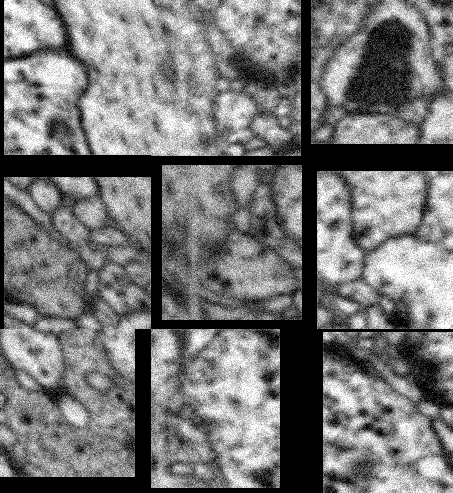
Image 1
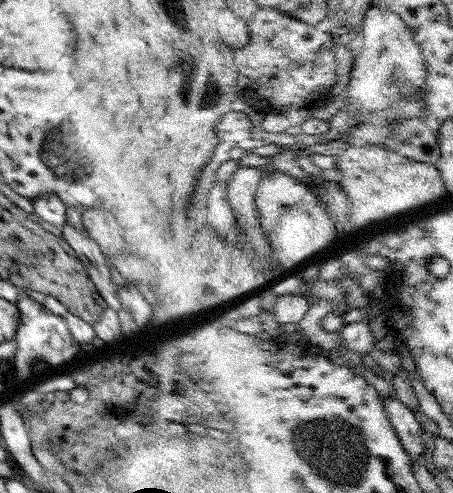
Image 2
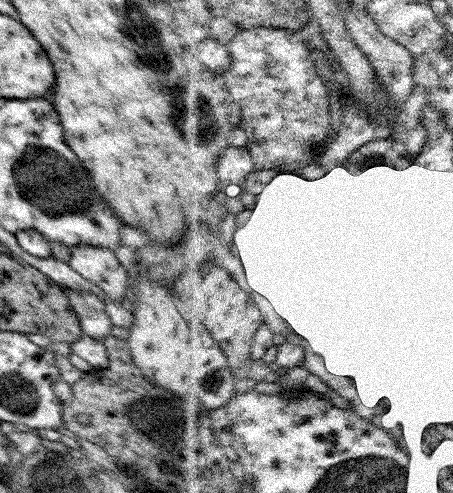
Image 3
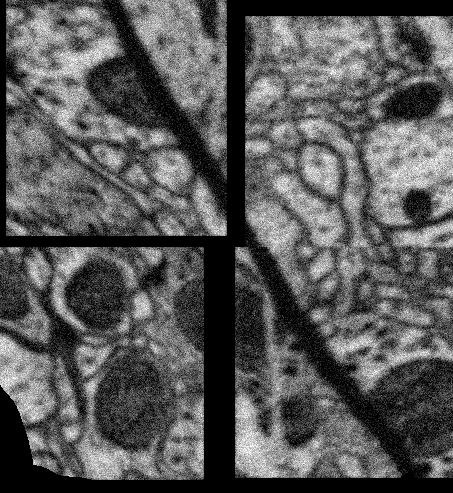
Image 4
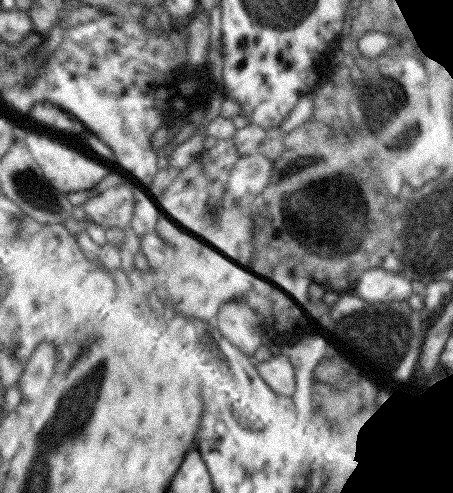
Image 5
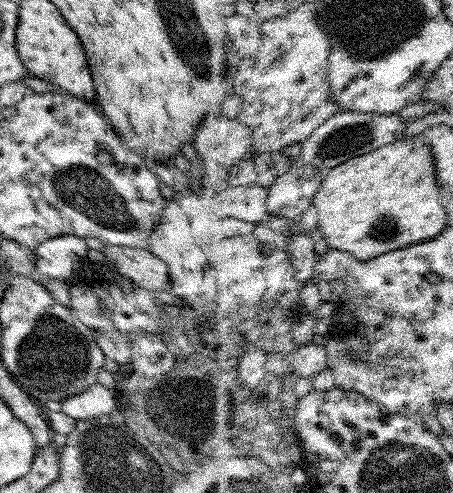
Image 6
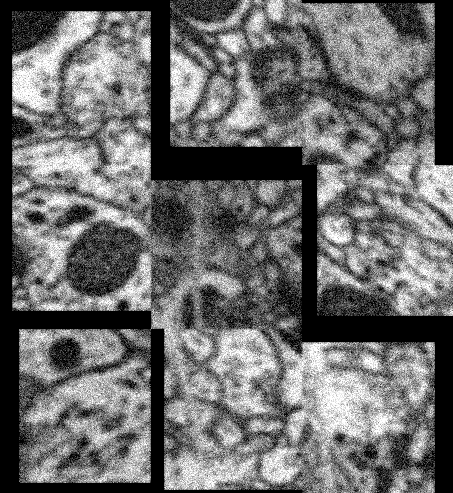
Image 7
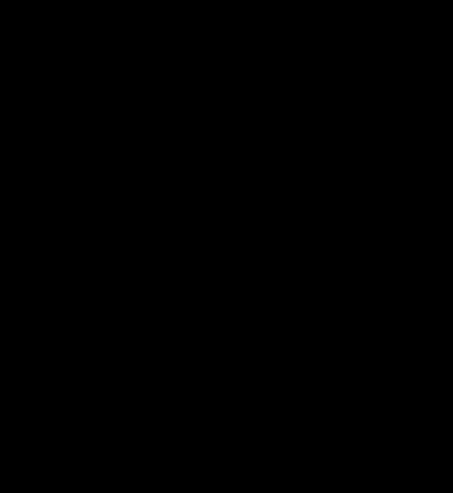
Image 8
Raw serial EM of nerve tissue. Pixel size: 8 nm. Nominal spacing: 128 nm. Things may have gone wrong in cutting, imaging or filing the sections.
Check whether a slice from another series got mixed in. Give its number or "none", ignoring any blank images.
none

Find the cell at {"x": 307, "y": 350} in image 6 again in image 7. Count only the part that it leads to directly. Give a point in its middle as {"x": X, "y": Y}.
{"x": 272, "y": 189}

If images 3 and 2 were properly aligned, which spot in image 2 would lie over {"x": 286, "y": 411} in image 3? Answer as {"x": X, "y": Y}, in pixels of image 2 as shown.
{"x": 274, "y": 360}

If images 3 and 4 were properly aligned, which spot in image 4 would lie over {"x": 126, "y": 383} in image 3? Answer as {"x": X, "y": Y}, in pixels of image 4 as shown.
{"x": 183, "y": 279}

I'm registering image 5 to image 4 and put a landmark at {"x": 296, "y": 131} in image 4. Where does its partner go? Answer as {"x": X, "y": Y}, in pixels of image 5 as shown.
{"x": 109, "y": 238}

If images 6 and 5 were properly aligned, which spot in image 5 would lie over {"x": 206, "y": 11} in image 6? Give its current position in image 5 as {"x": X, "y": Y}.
{"x": 37, "y": 420}

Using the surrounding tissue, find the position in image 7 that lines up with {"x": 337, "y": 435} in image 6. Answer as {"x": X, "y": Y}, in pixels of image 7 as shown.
{"x": 38, "y": 219}

